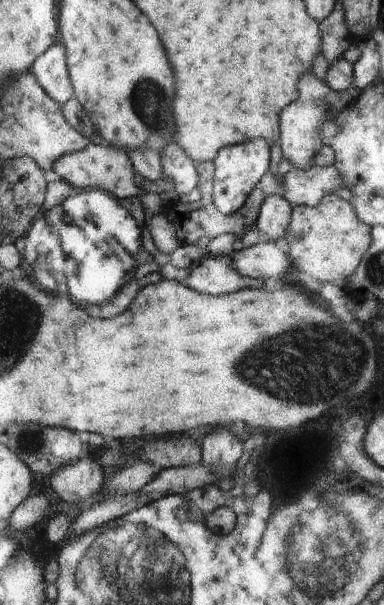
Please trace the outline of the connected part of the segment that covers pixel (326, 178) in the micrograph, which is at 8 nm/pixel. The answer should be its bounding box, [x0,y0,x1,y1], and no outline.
[284,165,344,207]

